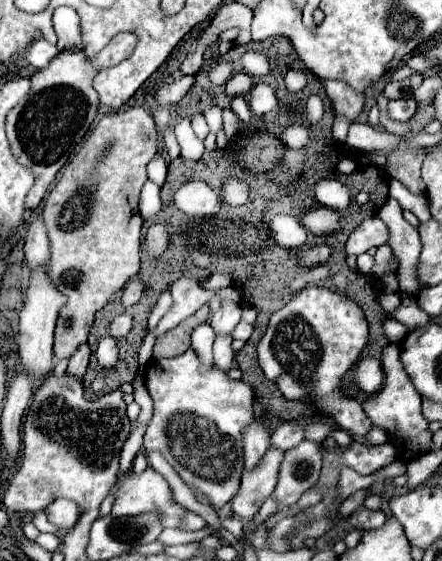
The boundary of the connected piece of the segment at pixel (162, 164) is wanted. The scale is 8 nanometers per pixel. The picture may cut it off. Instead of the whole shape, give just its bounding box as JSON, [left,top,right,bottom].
[147,155,167,187]

